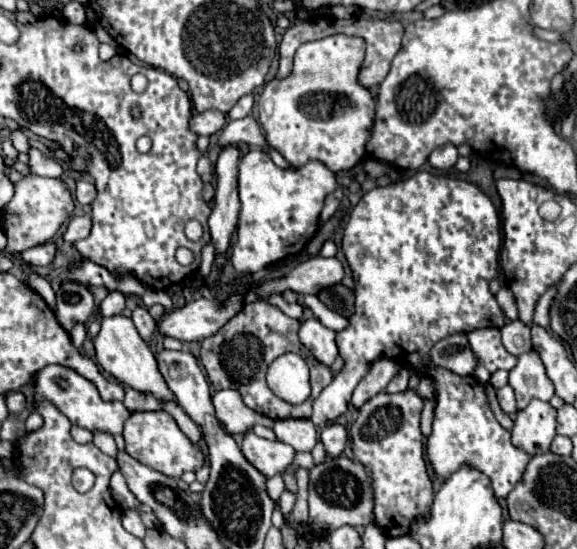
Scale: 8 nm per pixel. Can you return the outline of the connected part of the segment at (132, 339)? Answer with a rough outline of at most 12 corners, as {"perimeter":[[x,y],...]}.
{"perimeter":[[125,314],[101,320],[97,362],[119,382],[173,400]]}

